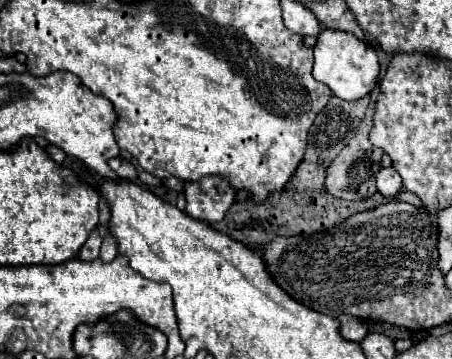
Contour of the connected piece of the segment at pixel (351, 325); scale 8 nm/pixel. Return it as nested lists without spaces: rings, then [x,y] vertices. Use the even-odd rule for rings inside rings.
[[[342,314],[338,317],[338,321],[341,324],[340,333],[342,333],[342,337],[349,341],[360,343],[369,333],[367,322],[352,315]]]

